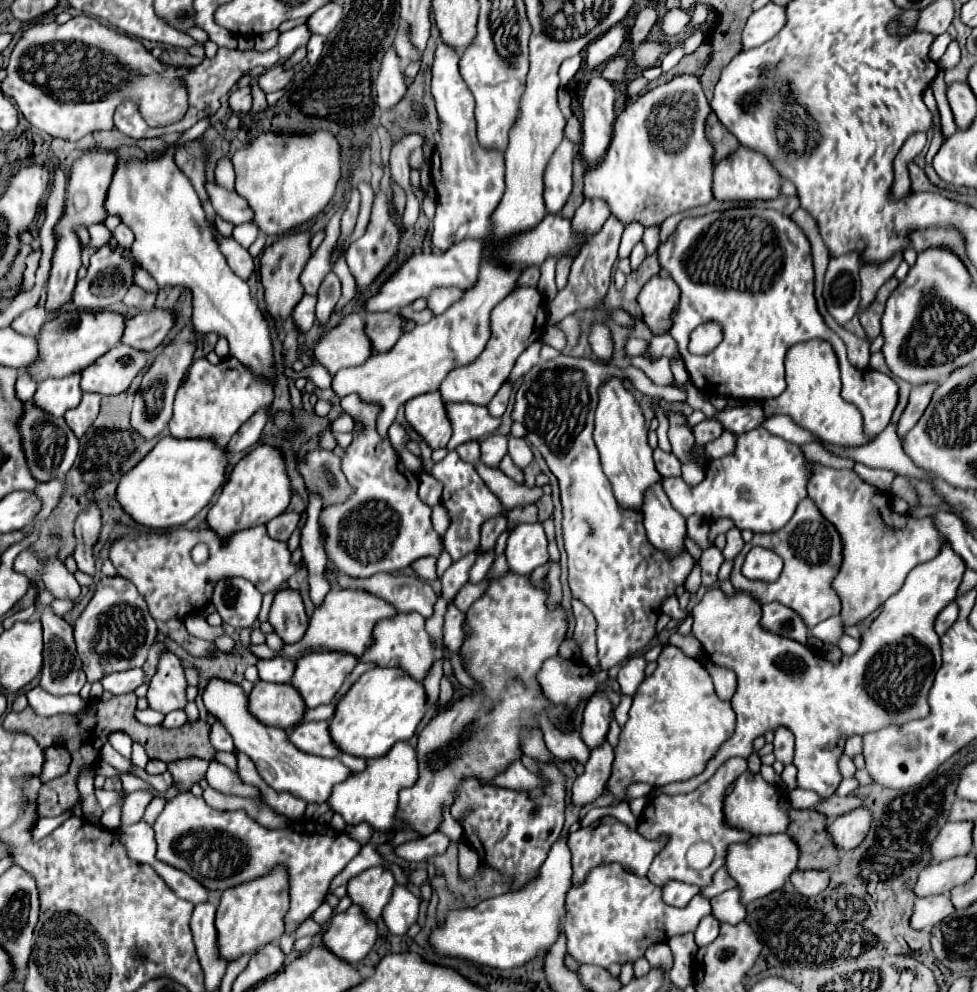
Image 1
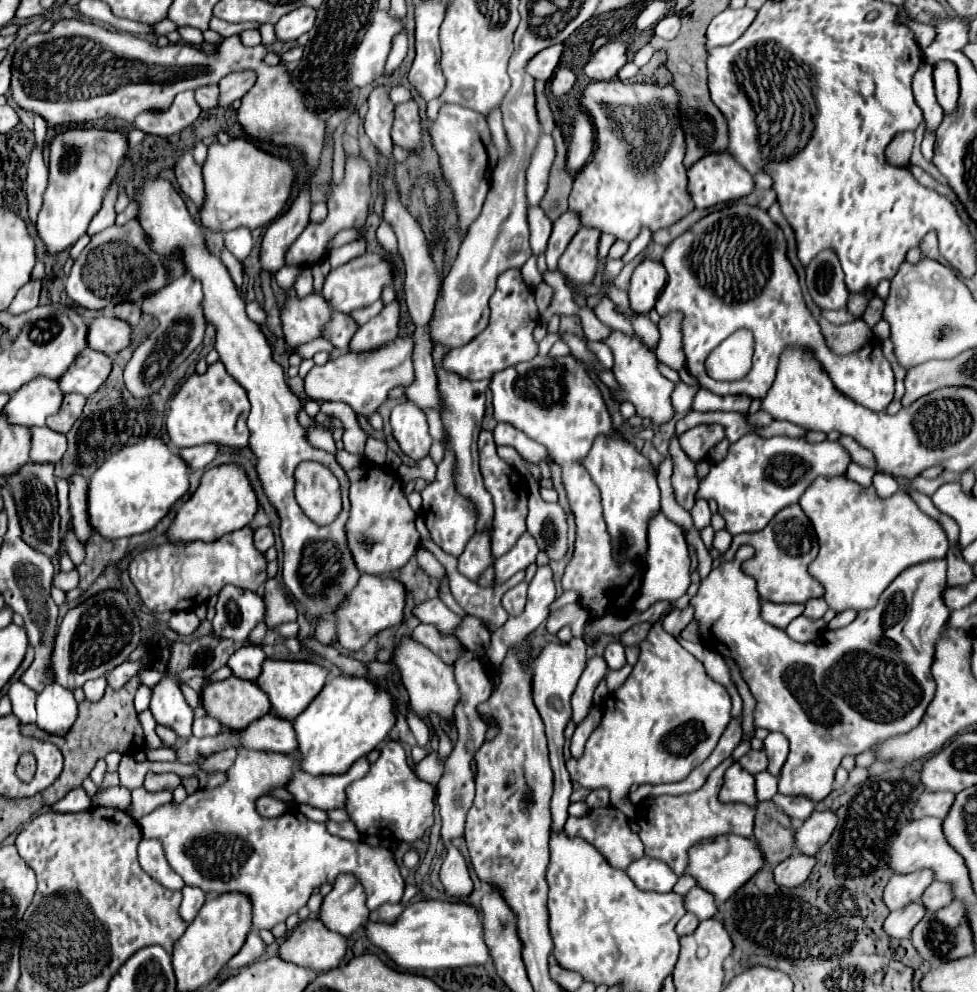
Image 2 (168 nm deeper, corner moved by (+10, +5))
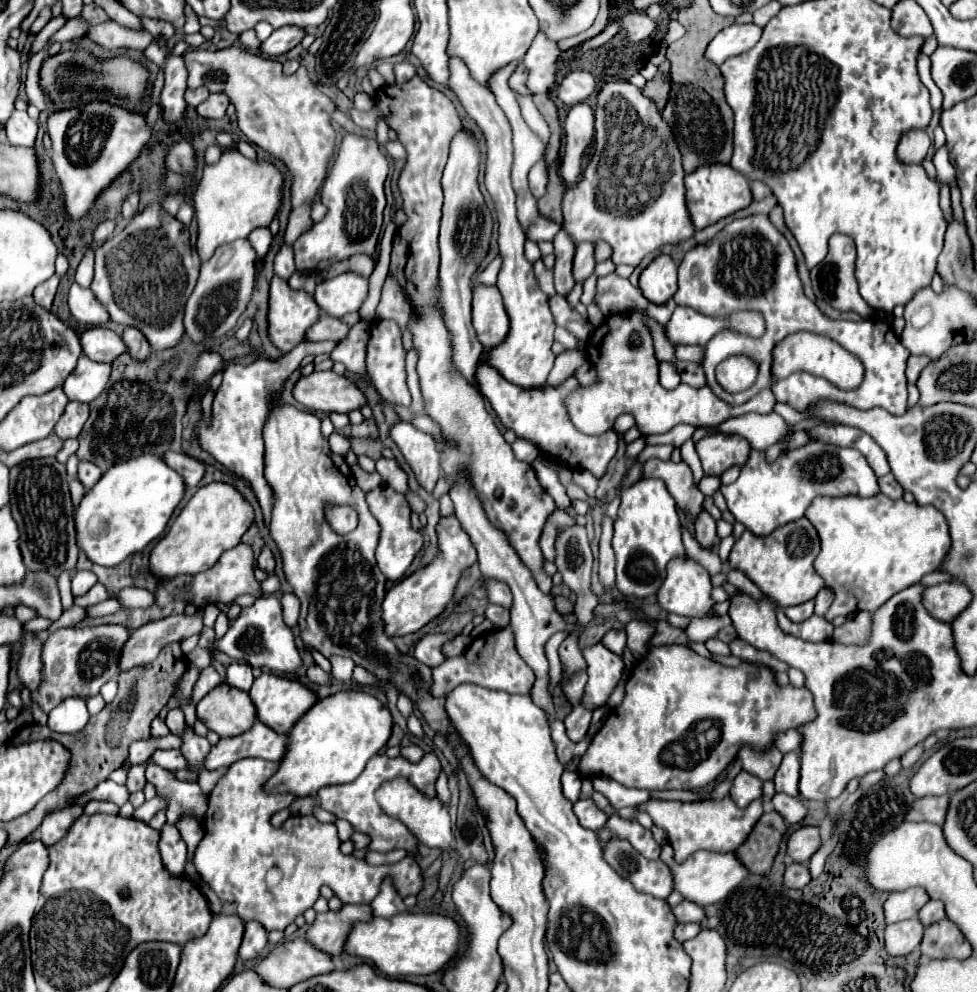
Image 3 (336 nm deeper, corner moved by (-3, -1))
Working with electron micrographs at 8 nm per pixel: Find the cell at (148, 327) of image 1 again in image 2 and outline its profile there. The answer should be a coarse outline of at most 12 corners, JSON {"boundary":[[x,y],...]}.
{"boundary":[[115,316],[89,324],[89,348],[115,358],[133,328]]}

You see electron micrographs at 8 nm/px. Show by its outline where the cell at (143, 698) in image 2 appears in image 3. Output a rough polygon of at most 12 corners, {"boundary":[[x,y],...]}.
{"boundary":[[179,709],[169,712],[170,721],[165,721],[173,734],[183,735],[186,723]]}

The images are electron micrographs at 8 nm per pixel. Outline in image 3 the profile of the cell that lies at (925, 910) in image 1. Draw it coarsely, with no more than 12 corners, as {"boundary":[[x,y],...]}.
{"boundary":[[916,918],[884,930],[890,956],[906,956],[920,946],[924,926]]}

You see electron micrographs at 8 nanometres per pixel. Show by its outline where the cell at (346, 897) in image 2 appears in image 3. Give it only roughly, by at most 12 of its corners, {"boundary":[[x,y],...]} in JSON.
{"boundary":[[344,904],[318,914],[304,938],[338,958],[352,922],[370,922],[368,906]]}

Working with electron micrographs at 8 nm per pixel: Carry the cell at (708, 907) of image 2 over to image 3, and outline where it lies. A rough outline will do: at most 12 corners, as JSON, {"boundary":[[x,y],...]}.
{"boundary":[[688,900],[674,906],[676,920],[700,922],[704,918],[704,910]]}

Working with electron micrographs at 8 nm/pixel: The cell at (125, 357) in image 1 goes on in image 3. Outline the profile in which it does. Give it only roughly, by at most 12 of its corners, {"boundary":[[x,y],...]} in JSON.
{"boundary":[[80,358],[64,380],[70,400],[92,402],[110,378],[110,364]]}

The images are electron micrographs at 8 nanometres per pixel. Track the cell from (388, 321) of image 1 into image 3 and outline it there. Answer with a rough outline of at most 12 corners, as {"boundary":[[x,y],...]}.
{"boundary":[[320,314],[306,330],[304,340],[340,342],[348,326],[338,318]]}

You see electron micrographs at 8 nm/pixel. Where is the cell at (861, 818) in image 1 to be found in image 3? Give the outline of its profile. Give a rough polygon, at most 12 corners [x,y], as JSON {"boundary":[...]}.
{"boundary":[[802,826],[790,834],[786,854],[806,864],[822,844],[816,826]]}

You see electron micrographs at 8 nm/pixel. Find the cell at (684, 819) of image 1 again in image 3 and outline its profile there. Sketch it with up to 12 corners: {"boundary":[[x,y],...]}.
{"boundary":[[652,798],[638,810],[668,832],[676,862],[734,852],[762,816],[730,800]]}

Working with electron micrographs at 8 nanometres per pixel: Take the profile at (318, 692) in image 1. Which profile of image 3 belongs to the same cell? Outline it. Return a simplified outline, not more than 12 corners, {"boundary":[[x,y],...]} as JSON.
{"boundary":[[274,674],[256,678],[248,696],[256,718],[288,734],[316,696]]}

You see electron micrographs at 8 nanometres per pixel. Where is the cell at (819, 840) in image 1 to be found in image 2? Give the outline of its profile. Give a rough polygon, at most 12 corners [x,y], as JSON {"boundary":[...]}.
{"boundary":[[757,804],[753,838],[771,866],[797,848],[791,818]]}

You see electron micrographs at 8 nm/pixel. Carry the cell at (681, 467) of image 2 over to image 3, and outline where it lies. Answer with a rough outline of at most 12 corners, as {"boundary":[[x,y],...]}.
{"boundary":[[702,512],[694,524],[694,540],[718,550],[716,522]]}

